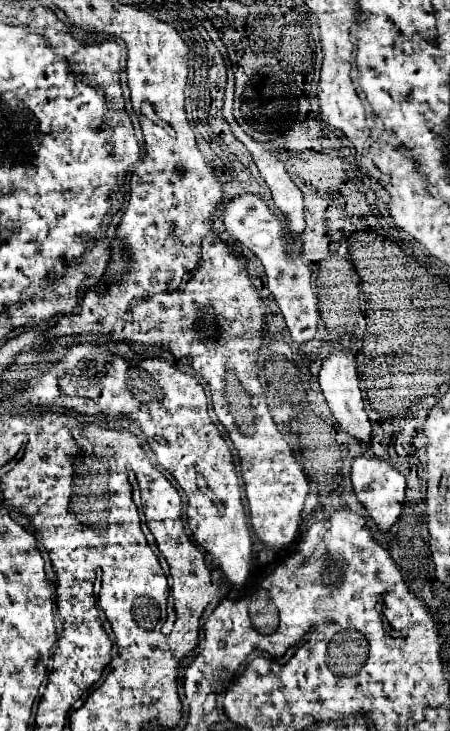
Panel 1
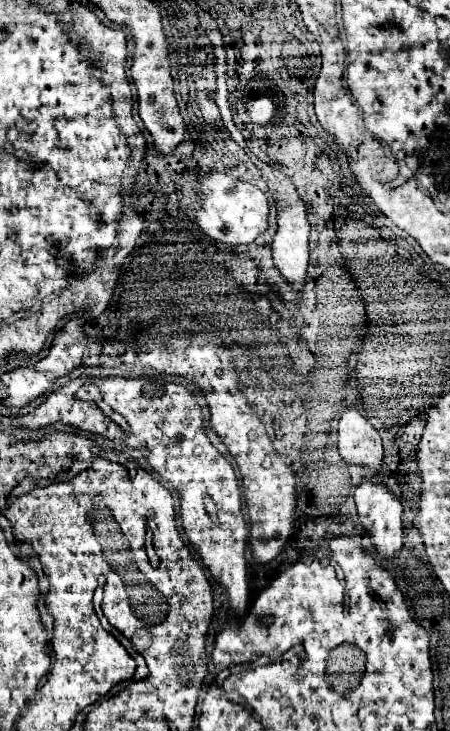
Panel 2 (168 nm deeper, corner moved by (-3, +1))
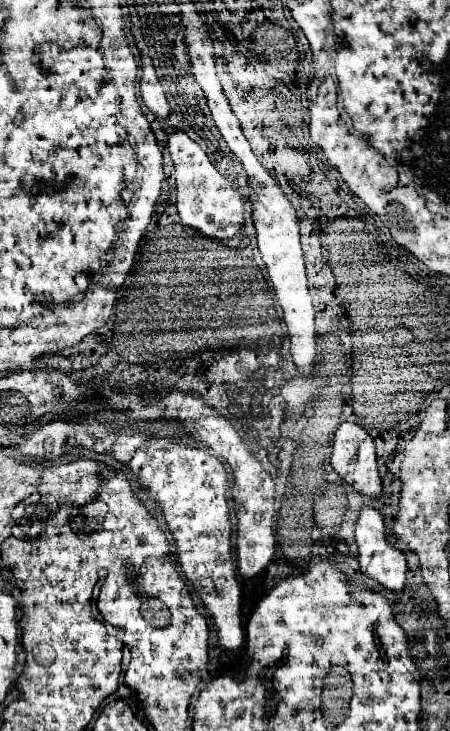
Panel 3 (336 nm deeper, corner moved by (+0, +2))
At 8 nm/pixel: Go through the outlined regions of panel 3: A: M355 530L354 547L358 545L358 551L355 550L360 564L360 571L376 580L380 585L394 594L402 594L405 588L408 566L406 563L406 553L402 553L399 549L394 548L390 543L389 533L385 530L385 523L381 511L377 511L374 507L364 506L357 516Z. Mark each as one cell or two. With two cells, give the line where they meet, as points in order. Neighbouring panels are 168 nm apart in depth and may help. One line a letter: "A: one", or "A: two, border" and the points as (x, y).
A: one

